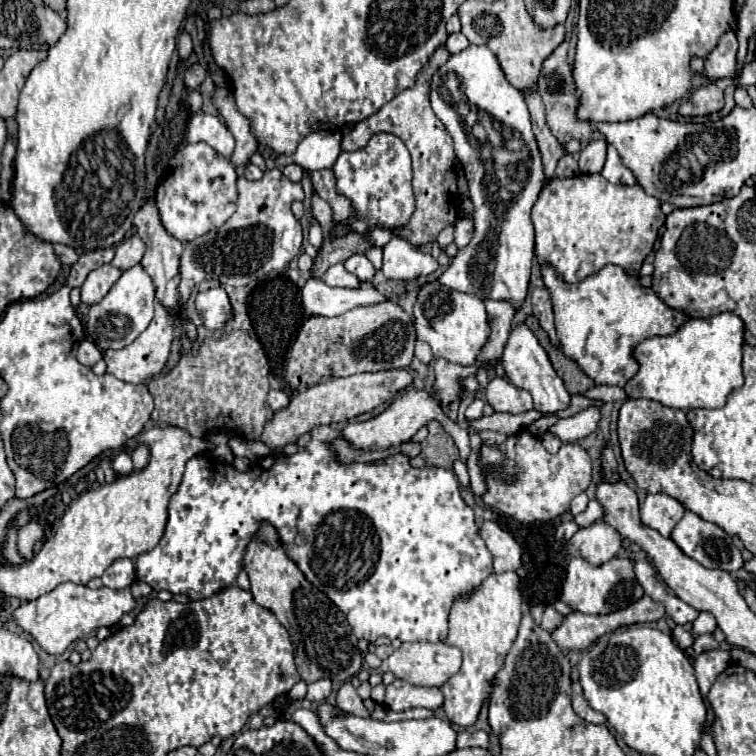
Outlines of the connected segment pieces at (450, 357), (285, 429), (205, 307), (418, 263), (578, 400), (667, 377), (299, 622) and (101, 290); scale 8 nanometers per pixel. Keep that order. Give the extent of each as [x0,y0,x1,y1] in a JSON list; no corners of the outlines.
[[414,281,490,365],[262,369,412,449],[196,287,232,331],[382,237,439,281],[556,395,604,417],[624,313,744,409],[244,521,362,683],[82,265,122,305]]

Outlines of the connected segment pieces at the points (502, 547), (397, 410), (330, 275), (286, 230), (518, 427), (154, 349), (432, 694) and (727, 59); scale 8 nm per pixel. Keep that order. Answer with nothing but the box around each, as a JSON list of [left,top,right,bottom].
[[480,521,522,573],[340,389,470,461],[322,263,360,289],[178,169,304,303],[468,411,542,435],[104,303,176,385],[384,679,444,711],[702,31,738,79]]

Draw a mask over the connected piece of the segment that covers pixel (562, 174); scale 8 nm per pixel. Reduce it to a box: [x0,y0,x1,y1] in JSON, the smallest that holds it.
[555,153,579,178]

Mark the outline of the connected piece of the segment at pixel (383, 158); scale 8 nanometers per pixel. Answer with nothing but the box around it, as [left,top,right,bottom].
[332,133,414,227]

